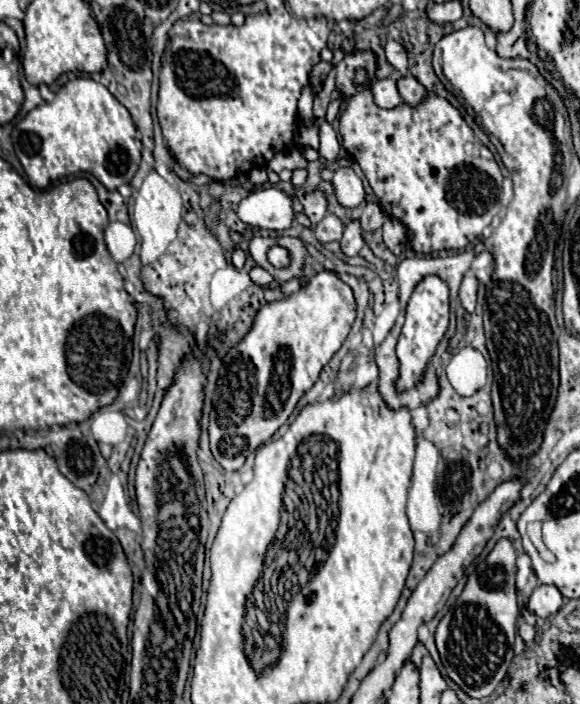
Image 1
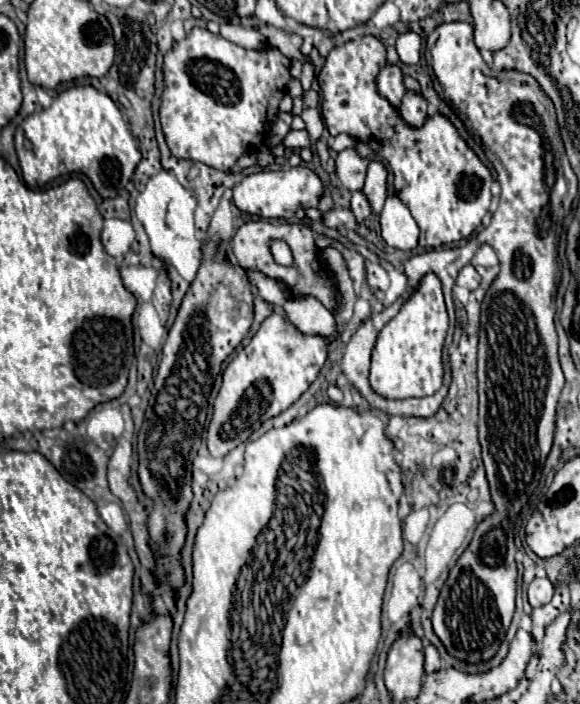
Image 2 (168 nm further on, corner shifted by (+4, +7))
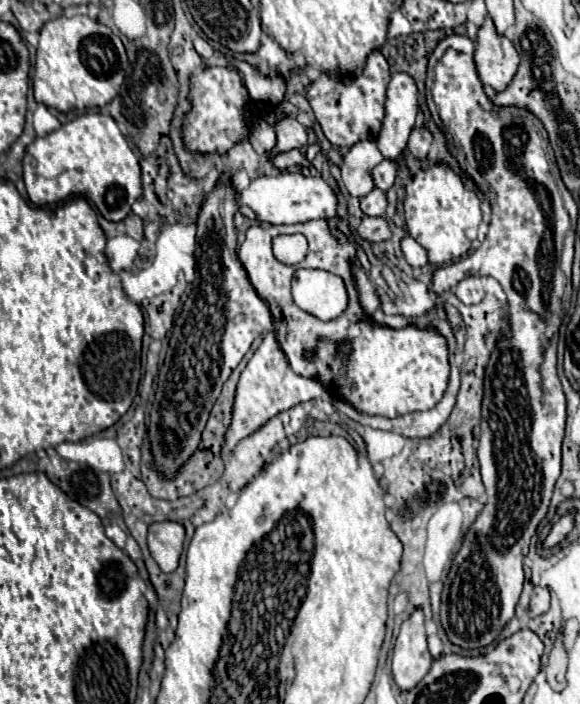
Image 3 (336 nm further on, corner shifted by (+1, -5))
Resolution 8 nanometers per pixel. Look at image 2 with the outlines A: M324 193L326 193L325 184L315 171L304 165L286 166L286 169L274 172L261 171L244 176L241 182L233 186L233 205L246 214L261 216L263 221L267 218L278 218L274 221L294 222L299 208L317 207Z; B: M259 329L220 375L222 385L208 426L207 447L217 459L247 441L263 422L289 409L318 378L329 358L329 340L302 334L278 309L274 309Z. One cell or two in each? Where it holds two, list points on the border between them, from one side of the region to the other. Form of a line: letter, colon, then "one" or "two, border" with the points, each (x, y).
A: one
B: one

